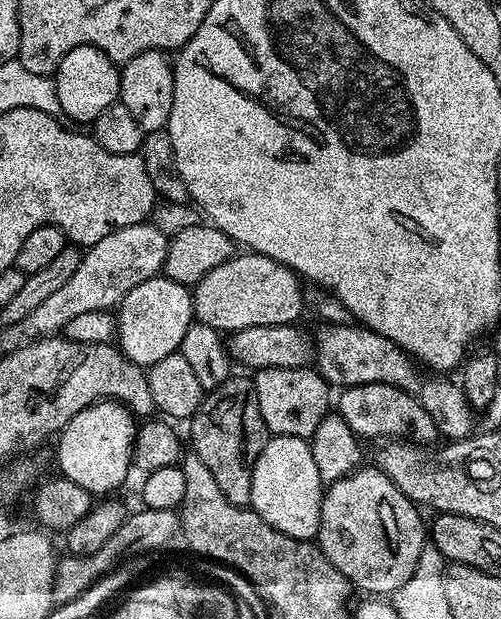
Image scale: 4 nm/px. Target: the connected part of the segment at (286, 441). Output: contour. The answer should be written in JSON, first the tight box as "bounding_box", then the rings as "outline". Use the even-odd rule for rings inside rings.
{"bounding_box":[249,435,324,541],"outline":[[[271,435],[264,450],[260,450],[260,458],[256,458],[252,470],[249,507],[254,513],[264,518],[272,530],[288,534],[288,538],[313,541],[320,526],[323,491],[324,482],[320,478],[320,470],[316,470],[309,443],[295,436]]]}

